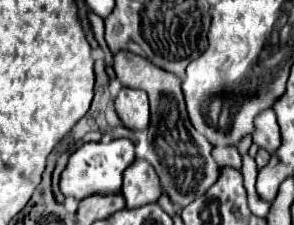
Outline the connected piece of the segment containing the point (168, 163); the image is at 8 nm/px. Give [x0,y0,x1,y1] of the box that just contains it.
[113,50,219,208]

